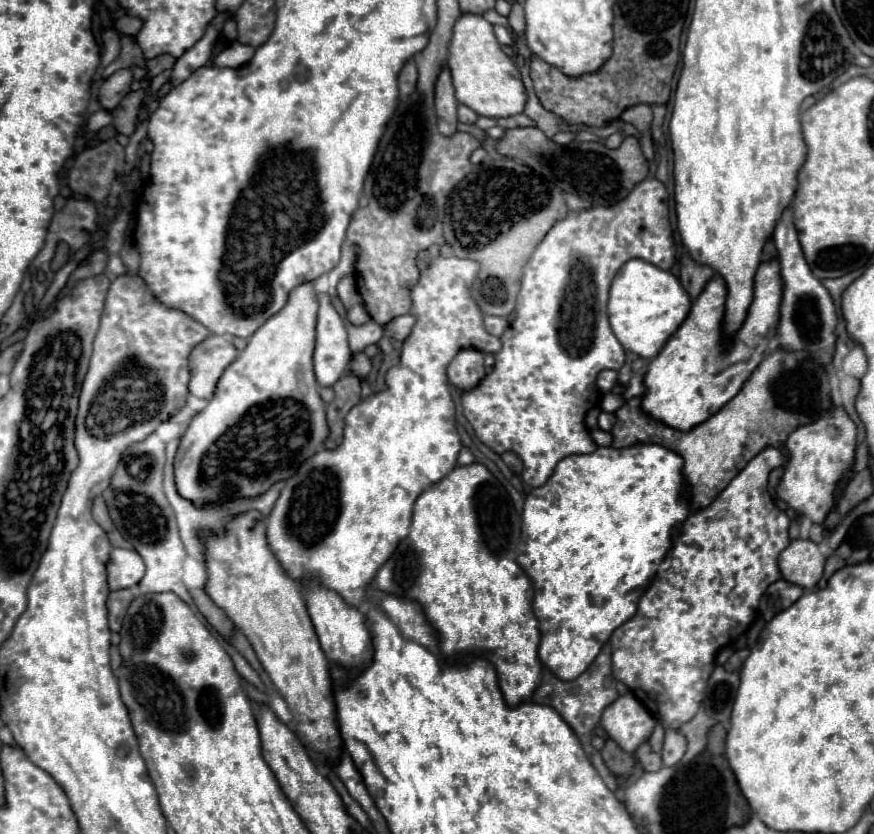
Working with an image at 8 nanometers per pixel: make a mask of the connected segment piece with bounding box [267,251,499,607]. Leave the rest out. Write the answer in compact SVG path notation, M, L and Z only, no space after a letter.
M419 251L417 255L419 261L427 261L427 267L421 269L421 275L417 279L417 283L411 287L411 315L415 317L415 325L409 333L409 337L403 341L401 347L401 357L399 357L399 365L391 367L385 373L385 389L379 393L373 393L369 397L365 397L361 403L357 403L345 417L345 433L343 433L343 441L339 447L335 449L321 449L315 455L311 455L309 459L305 459L299 469L293 473L293 477L287 479L285 487L281 489L281 495L267 519L267 539L269 545L275 553L275 557L279 559L279 563L283 565L283 569L287 571L289 577L293 577L295 581L301 581L305 577L319 577L321 583L327 589L337 591L349 605L359 607L365 599L365 587L371 583L371 579L375 577L377 569L383 565L383 561L387 561L387 557L391 557L391 553L395 551L395 547L399 545L399 541L407 535L407 529L411 525L411 509L415 499L419 497L419 493L423 493L423 489L431 487L435 481L443 479L455 465L457 465L457 455L461 449L461 439L459 433L455 429L455 403L451 399L451 391L449 391L449 381L447 381L447 365L451 363L451 359L461 351L461 349L475 349L481 353L497 353L499 351L499 337L493 337L485 331L483 327L483 313L479 311L479 305L475 303L475 299L471 297L471 283L475 281L477 273L479 273L479 263L473 259L459 259L459 257L435 257L429 259L427 251Z

